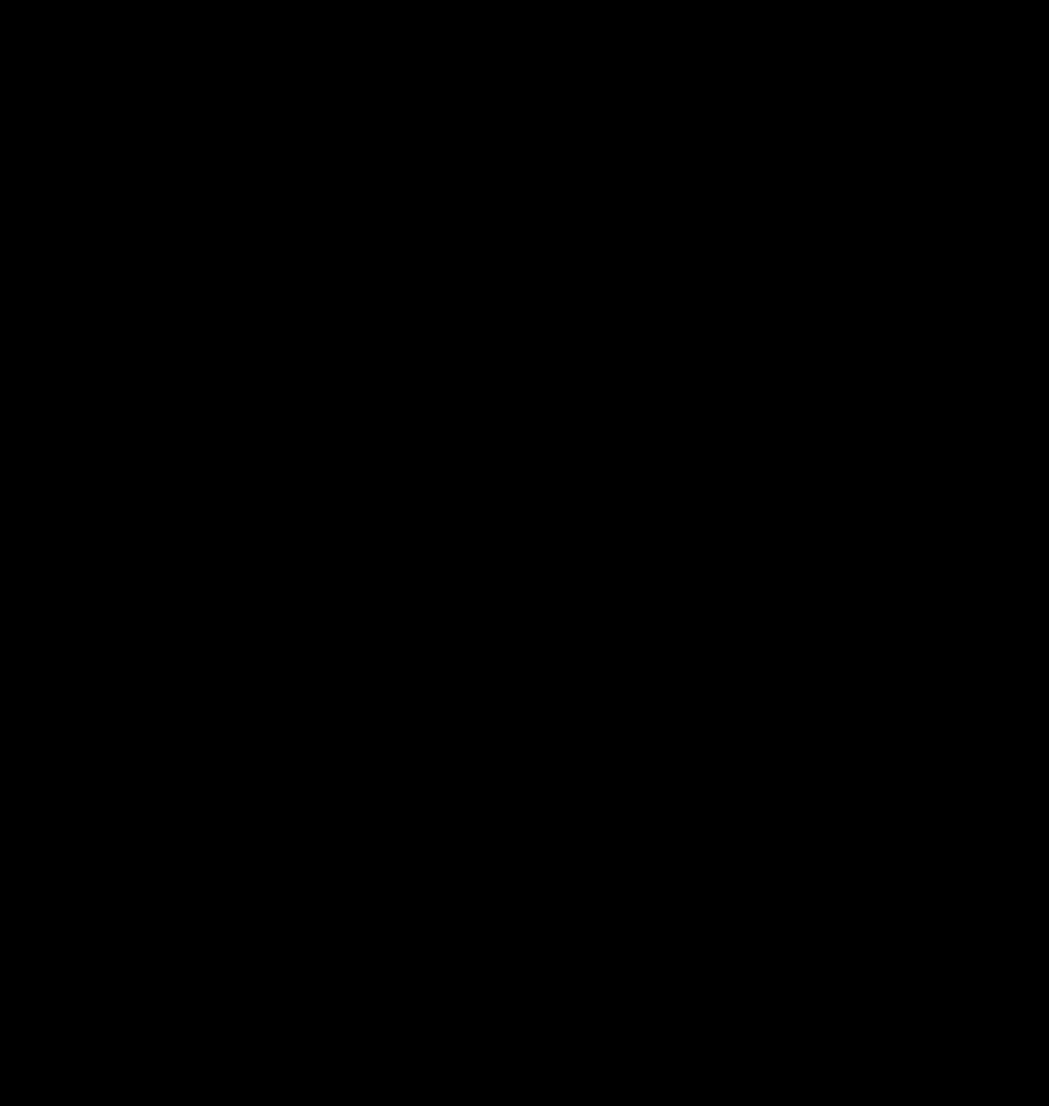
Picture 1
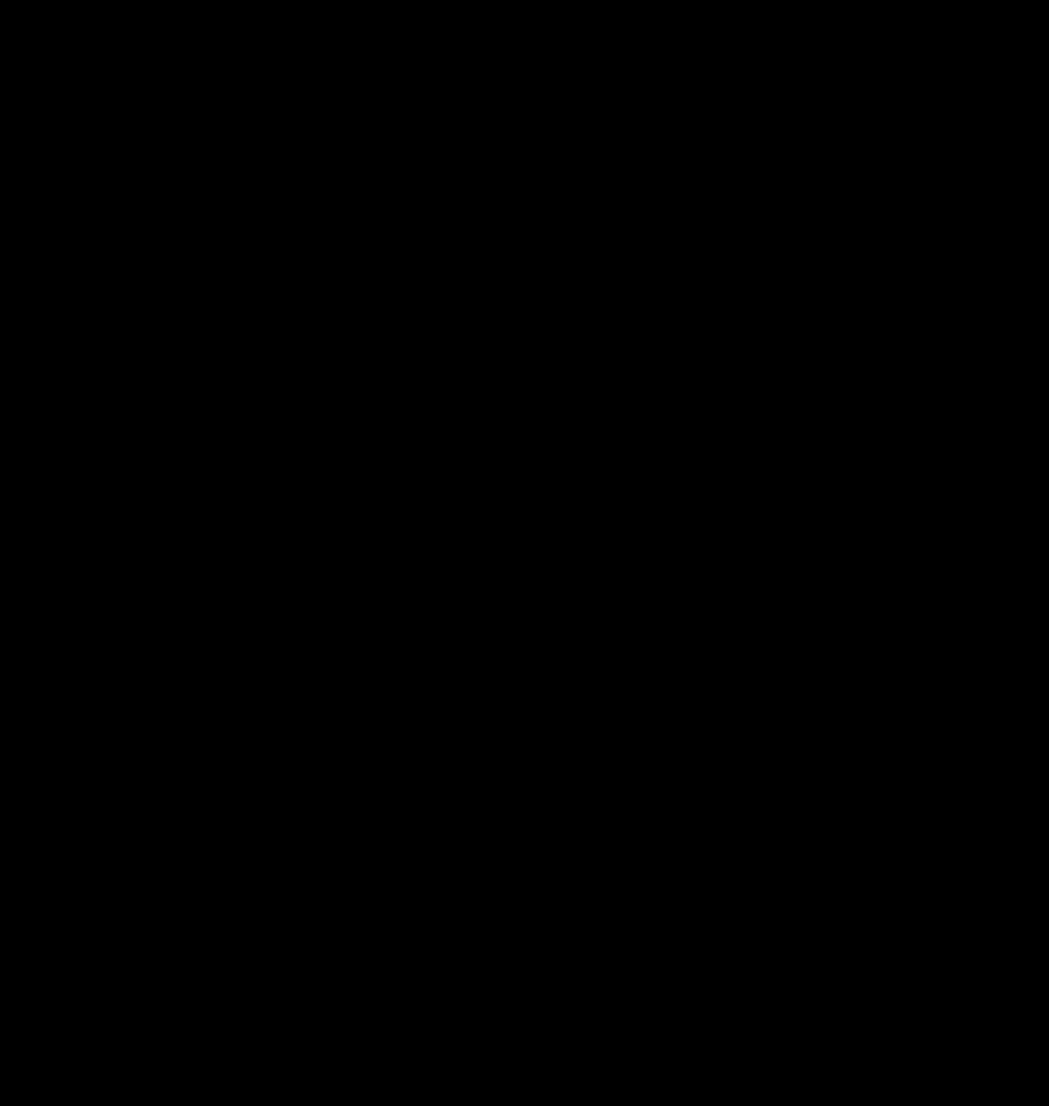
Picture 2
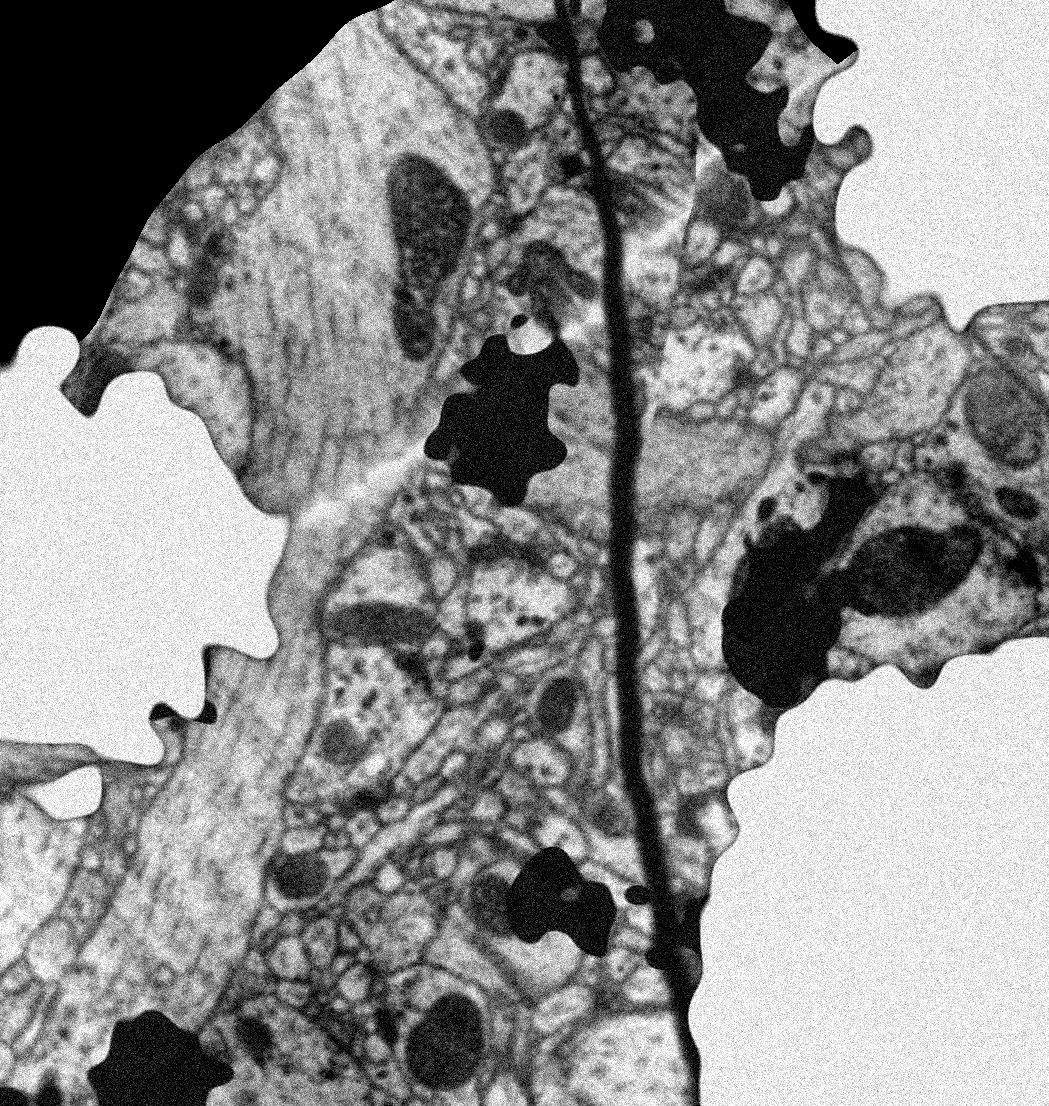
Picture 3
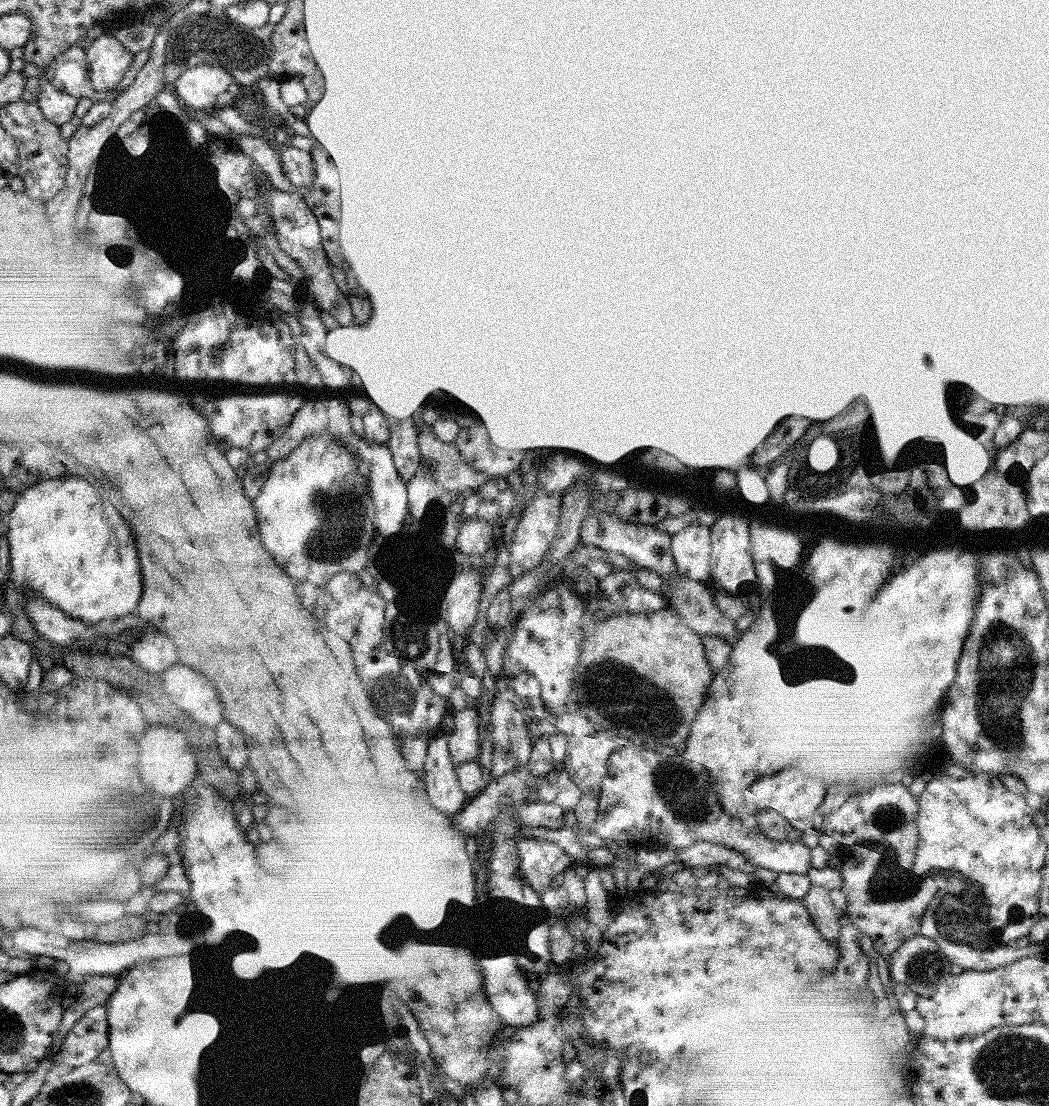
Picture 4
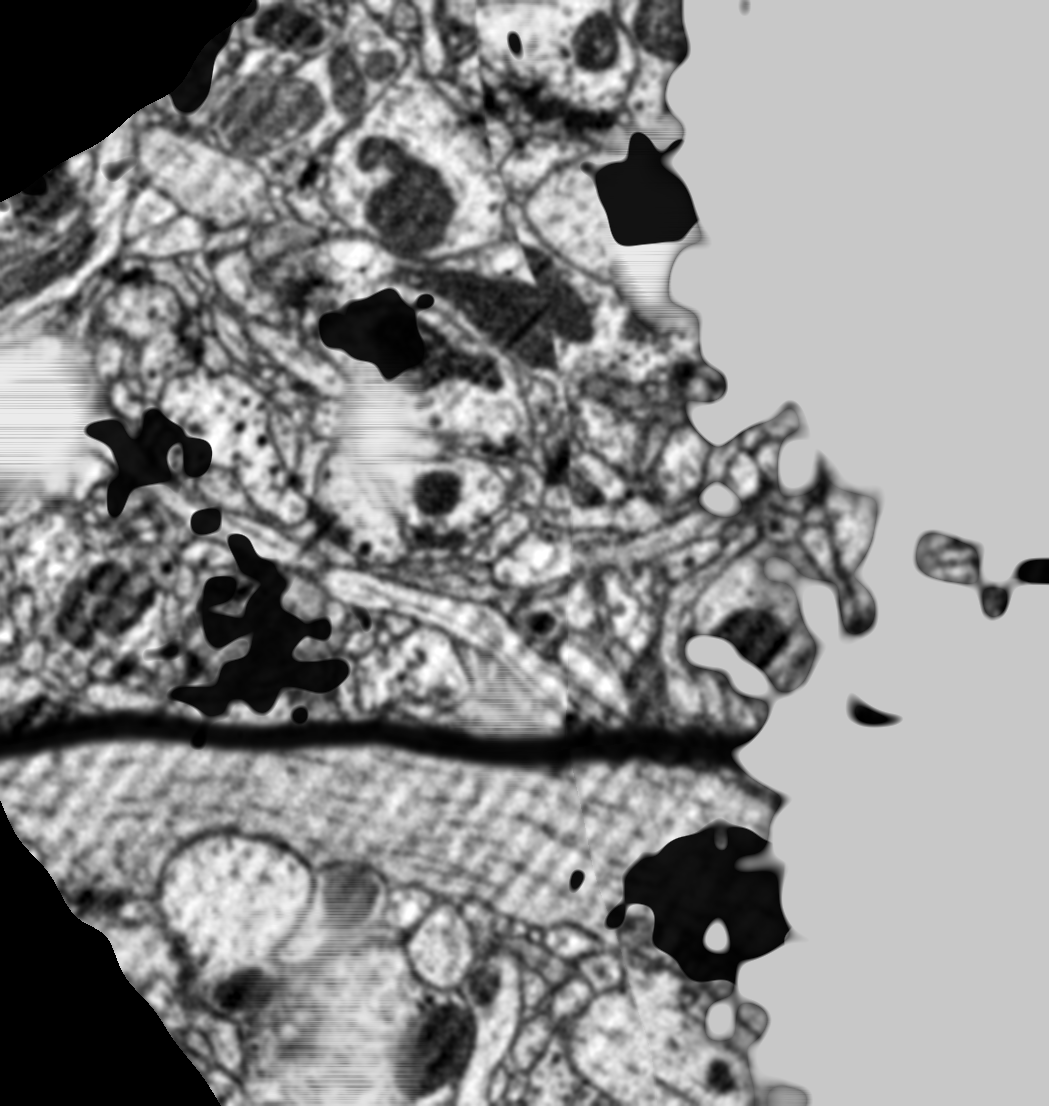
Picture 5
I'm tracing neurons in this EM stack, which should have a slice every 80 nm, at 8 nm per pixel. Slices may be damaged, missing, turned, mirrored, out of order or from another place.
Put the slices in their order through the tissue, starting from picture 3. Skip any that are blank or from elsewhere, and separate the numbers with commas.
3, 5, 4

